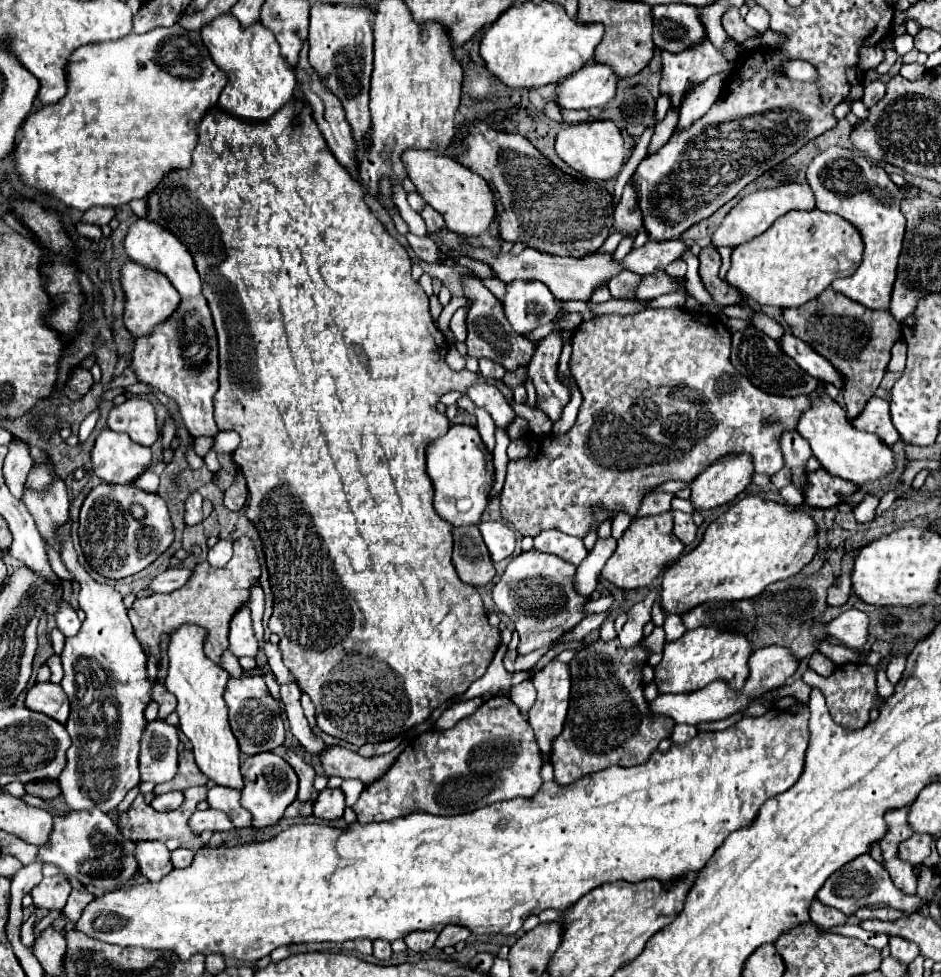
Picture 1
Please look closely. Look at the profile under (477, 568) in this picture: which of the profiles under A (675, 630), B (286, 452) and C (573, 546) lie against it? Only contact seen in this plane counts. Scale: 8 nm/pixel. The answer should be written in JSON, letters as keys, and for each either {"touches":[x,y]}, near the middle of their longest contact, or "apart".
{"A":"apart","B":{"touches":[453,563]},"C":"apart"}

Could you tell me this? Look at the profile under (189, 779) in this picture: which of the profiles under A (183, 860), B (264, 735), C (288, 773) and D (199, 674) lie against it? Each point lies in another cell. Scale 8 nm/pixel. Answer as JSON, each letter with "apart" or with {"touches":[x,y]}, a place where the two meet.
{"A":"apart","B":"apart","C":"apart","D":{"touches":[198,766]}}

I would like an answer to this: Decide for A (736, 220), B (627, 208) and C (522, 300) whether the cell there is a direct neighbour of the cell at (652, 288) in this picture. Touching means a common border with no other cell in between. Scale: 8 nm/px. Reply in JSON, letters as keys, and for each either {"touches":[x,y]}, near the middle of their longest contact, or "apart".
{"A":"apart","B":"apart","C":"apart"}

